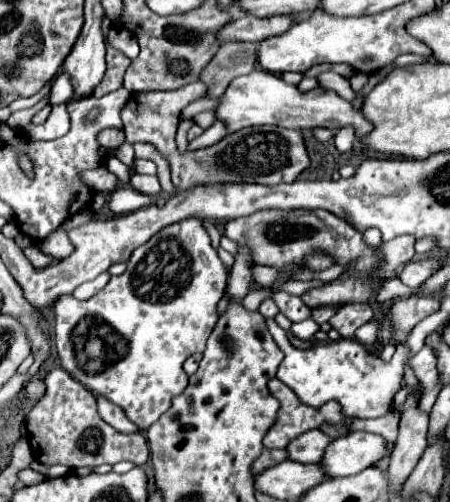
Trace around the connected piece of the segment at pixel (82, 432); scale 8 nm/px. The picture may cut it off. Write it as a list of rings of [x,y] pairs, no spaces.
[[[52,369],[44,383],[46,395],[28,411],[24,421],[34,459],[44,465],[66,465],[70,469],[96,467],[104,463],[114,465],[118,461],[132,461],[134,465],[146,463],[150,451],[144,435],[122,435],[104,423],[98,417],[94,395],[72,375],[64,369]]]

